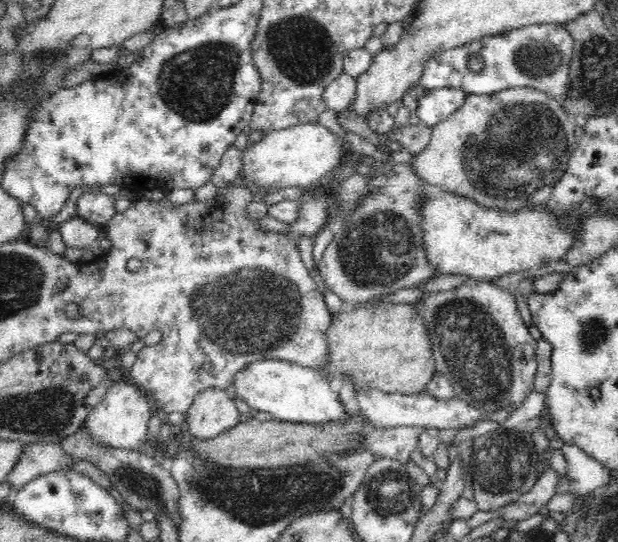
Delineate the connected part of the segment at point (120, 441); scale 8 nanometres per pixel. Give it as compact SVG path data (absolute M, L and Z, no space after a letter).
M127 378L110 386L105 398L90 410L83 429L98 446L114 450L143 450L146 443L147 424L154 414L149 398Z

